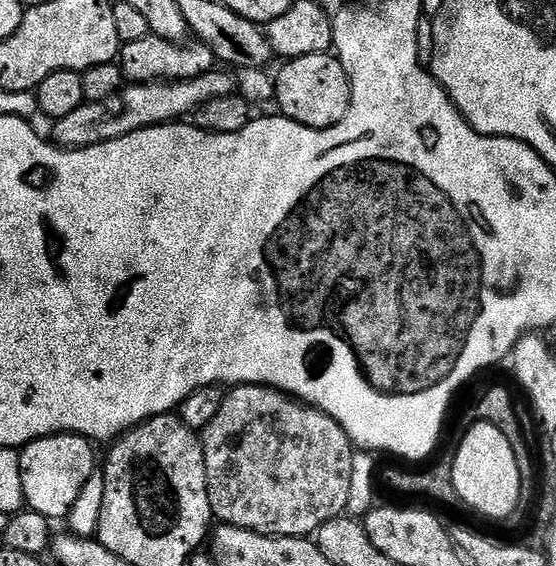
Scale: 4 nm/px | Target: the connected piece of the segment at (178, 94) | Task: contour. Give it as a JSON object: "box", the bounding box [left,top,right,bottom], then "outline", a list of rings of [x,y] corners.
{"box":[50,71,236,149],"outline":[[[212,71],[197,79],[188,81],[153,81],[149,85],[124,84],[118,93],[109,95],[104,101],[84,101],[77,111],[58,118],[51,132],[50,140],[60,149],[84,149],[97,143],[109,143],[121,139],[133,131],[148,129],[154,125],[178,122],[186,115],[194,114],[209,99],[230,97],[236,92],[235,81],[227,73]]]}

